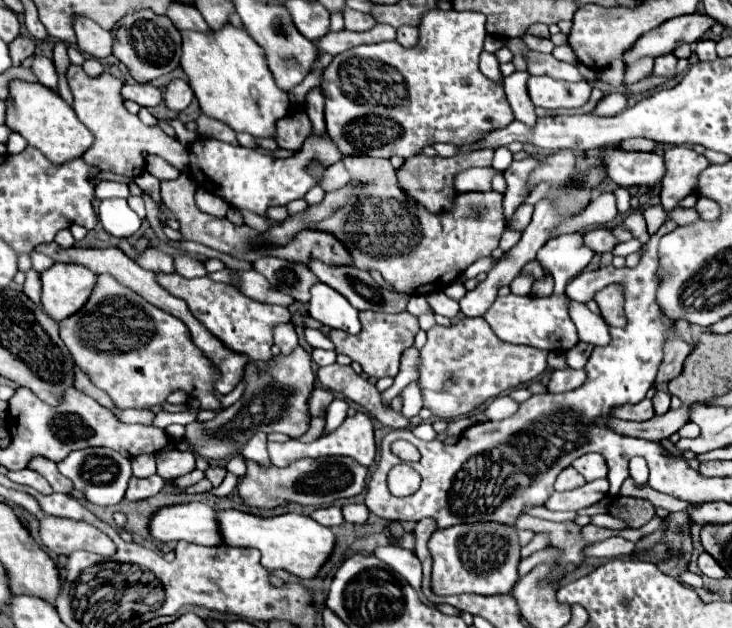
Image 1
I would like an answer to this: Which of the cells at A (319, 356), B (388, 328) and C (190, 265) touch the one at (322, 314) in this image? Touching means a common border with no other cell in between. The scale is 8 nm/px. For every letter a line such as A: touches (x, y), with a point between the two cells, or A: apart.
A: apart
B: touches (350, 332)
C: apart

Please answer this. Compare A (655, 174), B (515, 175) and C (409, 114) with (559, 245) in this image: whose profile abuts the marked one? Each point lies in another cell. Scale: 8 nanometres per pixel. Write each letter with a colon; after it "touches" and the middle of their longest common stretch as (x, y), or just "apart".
A: apart
B: apart
C: apart

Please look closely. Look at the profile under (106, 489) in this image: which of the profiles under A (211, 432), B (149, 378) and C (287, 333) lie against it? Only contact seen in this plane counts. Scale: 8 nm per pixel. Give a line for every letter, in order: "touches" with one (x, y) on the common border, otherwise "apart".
A: apart
B: apart
C: apart

